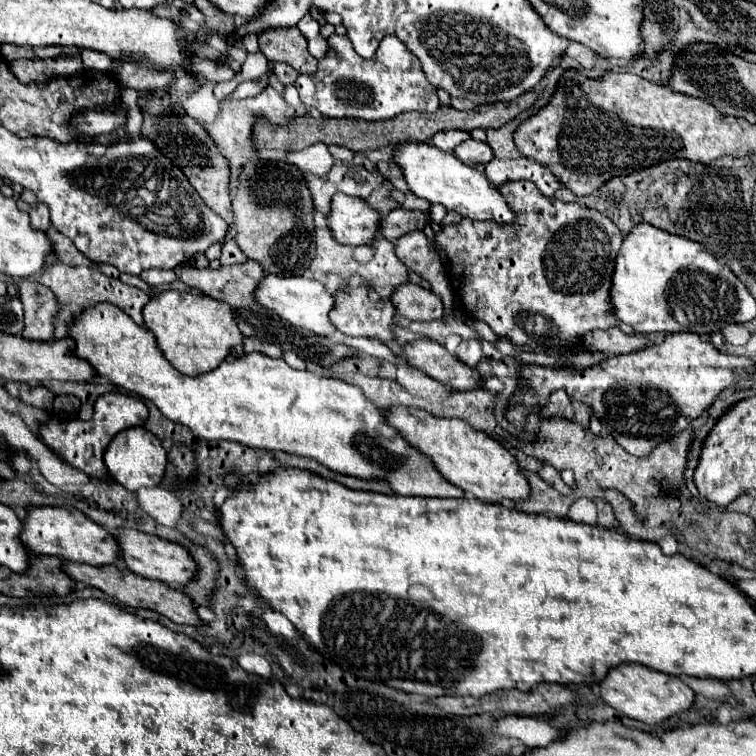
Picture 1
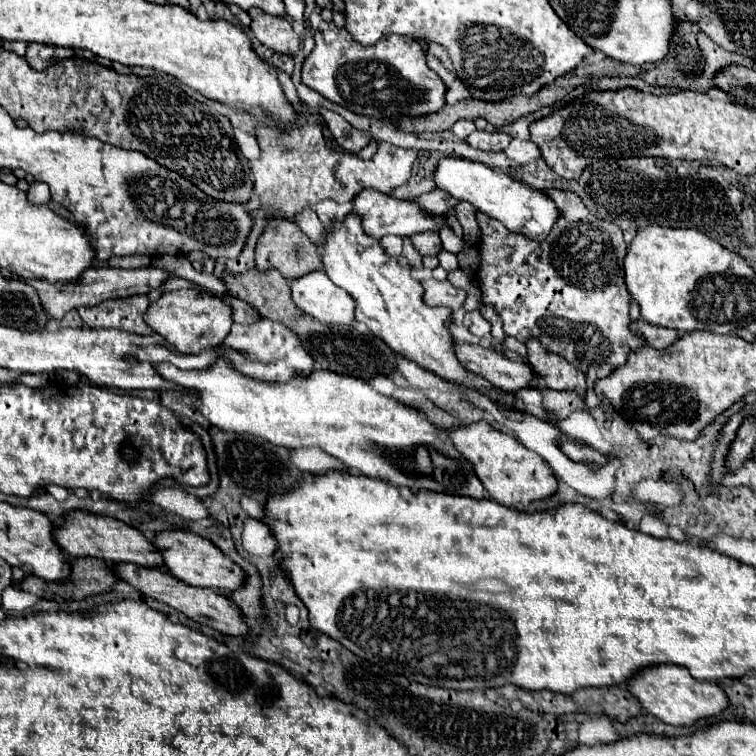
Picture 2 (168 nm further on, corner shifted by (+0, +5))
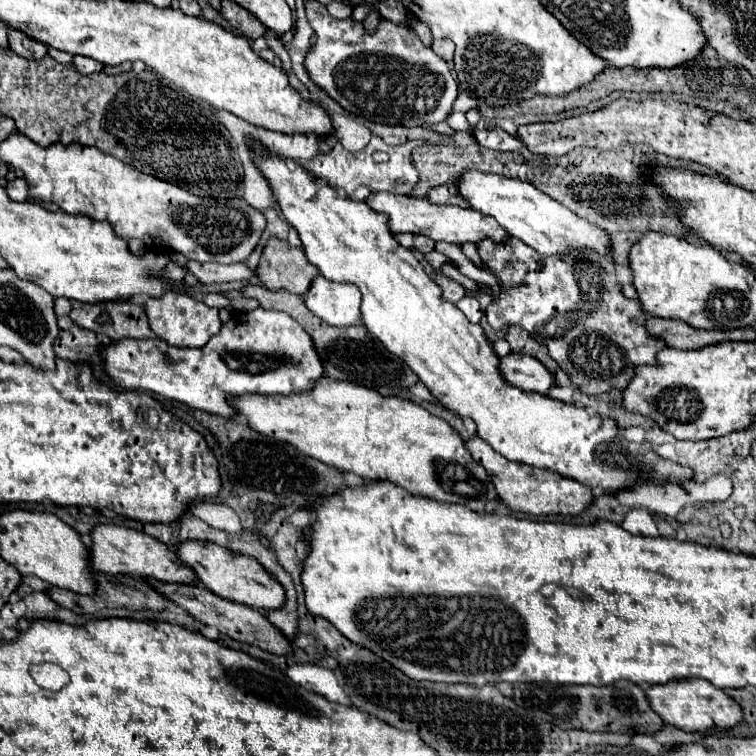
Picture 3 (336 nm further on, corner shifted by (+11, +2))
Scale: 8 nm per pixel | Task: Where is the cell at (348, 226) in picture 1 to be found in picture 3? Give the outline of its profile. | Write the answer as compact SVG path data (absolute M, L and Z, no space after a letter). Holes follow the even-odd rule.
M372 193L368 199L364 199L370 209L376 213L382 213L388 217L388 229L392 233L412 233L412 235L426 235L434 241L448 241L448 243L478 243L484 237L492 237L494 241L504 241L508 233L500 231L496 221L492 217L484 217L472 209L464 207L452 207L452 205L434 205L426 199L406 197L406 195L392 195L392 193Z

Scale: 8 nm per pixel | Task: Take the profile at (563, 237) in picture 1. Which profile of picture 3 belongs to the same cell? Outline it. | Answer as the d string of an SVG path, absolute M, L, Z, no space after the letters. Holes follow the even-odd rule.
M488 237L478 243L482 265L496 275L500 285L498 299L488 285L480 285L480 293L492 297L492 303L486 307L486 319L494 331L510 325L526 329L536 343L550 351L554 361L584 395L624 389L634 365L656 363L654 355L664 343L646 333L646 317L640 303L622 295L612 253L598 255L594 249L584 247L546 257L532 249L518 249L516 243L516 239L496 243ZM581 291L608 291L608 297L581 295Z

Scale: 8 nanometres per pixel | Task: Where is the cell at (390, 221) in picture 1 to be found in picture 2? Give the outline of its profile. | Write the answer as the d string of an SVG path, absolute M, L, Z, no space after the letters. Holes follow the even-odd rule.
M431 190L427 194L421 194L419 198L415 198L415 202L423 208L423 210L429 210L431 214L445 214L447 210L453 210L459 200L457 198L451 198L445 190Z

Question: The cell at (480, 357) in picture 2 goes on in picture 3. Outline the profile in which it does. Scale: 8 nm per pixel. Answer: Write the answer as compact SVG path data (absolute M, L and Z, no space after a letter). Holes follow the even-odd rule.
M522 353L500 357L500 373L506 383L522 391L548 393L548 389L554 385L554 375L544 365L540 365L540 361Z

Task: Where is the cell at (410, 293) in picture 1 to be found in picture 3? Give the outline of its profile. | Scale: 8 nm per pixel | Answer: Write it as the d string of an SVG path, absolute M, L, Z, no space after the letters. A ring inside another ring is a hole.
M436 275L434 281L436 281L436 285L440 285L442 299L448 301L448 303L458 303L465 296L465 288L460 283L444 277L444 275Z

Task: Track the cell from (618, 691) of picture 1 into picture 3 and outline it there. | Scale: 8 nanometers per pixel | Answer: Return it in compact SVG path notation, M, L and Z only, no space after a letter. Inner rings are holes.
M690 677L682 681L670 681L664 685L650 685L646 687L646 697L652 711L658 713L664 723L674 725L682 731L708 731L712 727L730 729L742 721L740 705L704 679Z

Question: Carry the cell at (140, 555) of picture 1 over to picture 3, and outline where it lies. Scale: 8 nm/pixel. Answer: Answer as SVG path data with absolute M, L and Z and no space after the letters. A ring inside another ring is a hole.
M184 541L176 545L176 557L194 571L196 583L204 585L208 591L218 597L232 599L236 603L244 603L250 607L260 607L264 611L278 609L284 603L284 589L250 557L232 553L214 543L206 541Z

